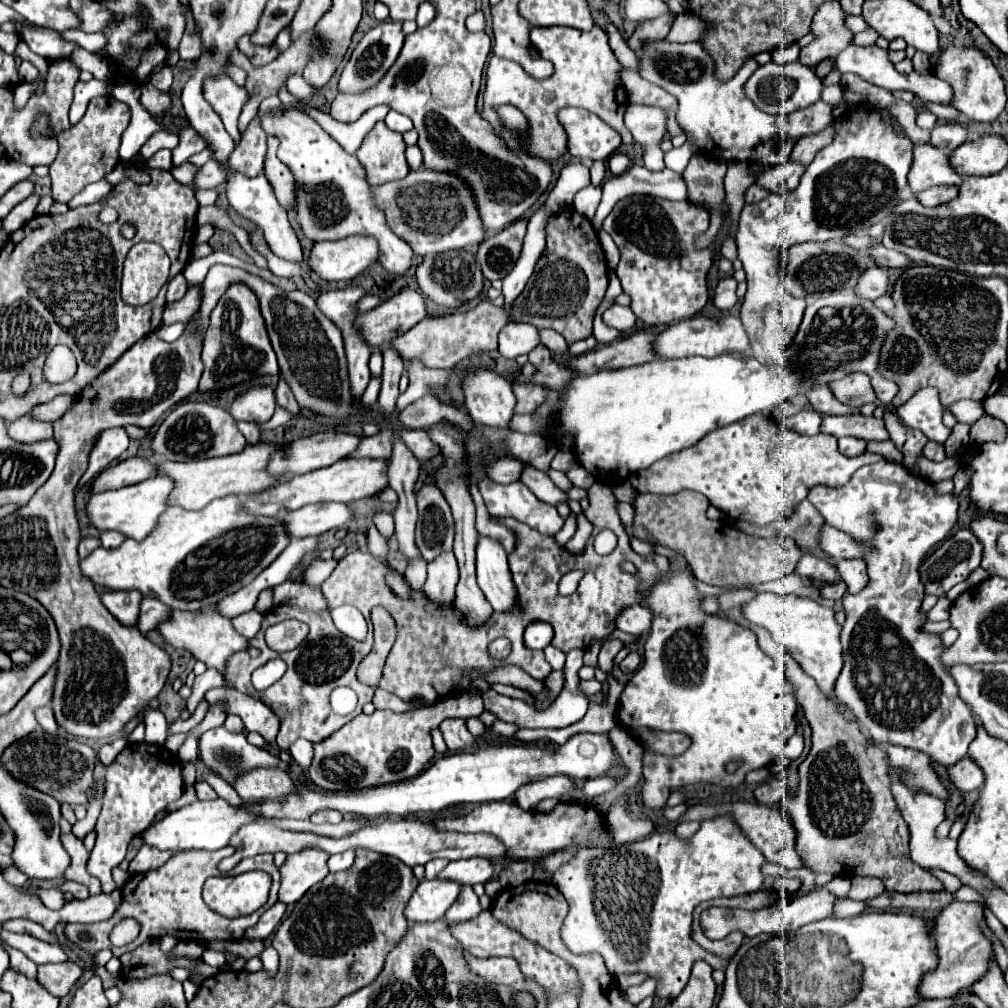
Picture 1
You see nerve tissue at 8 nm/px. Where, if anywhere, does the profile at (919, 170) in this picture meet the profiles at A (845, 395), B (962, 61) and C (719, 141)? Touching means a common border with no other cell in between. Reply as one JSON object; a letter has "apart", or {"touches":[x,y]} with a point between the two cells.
{"A":"apart","B":"apart","C":"apart"}

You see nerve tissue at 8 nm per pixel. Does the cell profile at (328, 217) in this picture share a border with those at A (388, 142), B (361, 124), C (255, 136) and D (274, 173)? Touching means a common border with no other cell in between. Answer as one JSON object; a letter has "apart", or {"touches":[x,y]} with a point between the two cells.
{"A":{"touches":[365,170]},"B":{"touches":[328,132]},"C":{"touches":[264,128]},"D":{"touches":[287,167]}}

